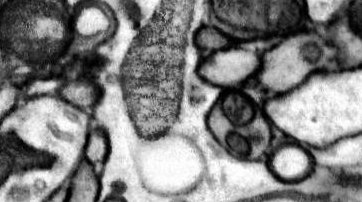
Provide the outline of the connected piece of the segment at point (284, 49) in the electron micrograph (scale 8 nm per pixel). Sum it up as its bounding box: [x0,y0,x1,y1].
[258,31,340,93]

